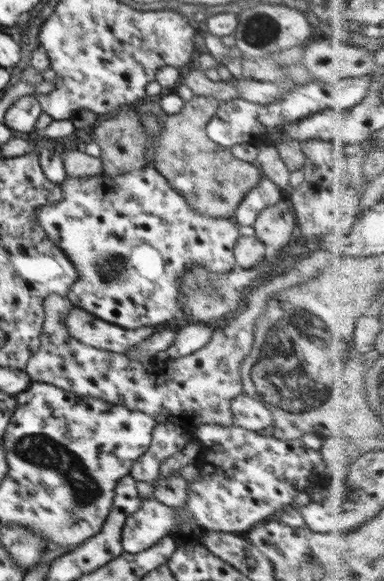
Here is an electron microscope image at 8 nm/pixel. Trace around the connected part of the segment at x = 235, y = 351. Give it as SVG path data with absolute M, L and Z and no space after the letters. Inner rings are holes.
M46 296L40 347L24 370L33 382L52 384L79 396L143 411L153 415L157 424L167 425L167 418L171 417L180 424L180 429L190 434L203 425L233 426L231 401L243 394L240 364L249 355L254 343L254 330L237 330L238 311L229 318L233 322L233 336L229 334L227 324L223 323L213 332L211 341L194 354L162 363L140 364L127 355L99 350L71 337L65 329L64 318L72 308L72 303L64 296Z

